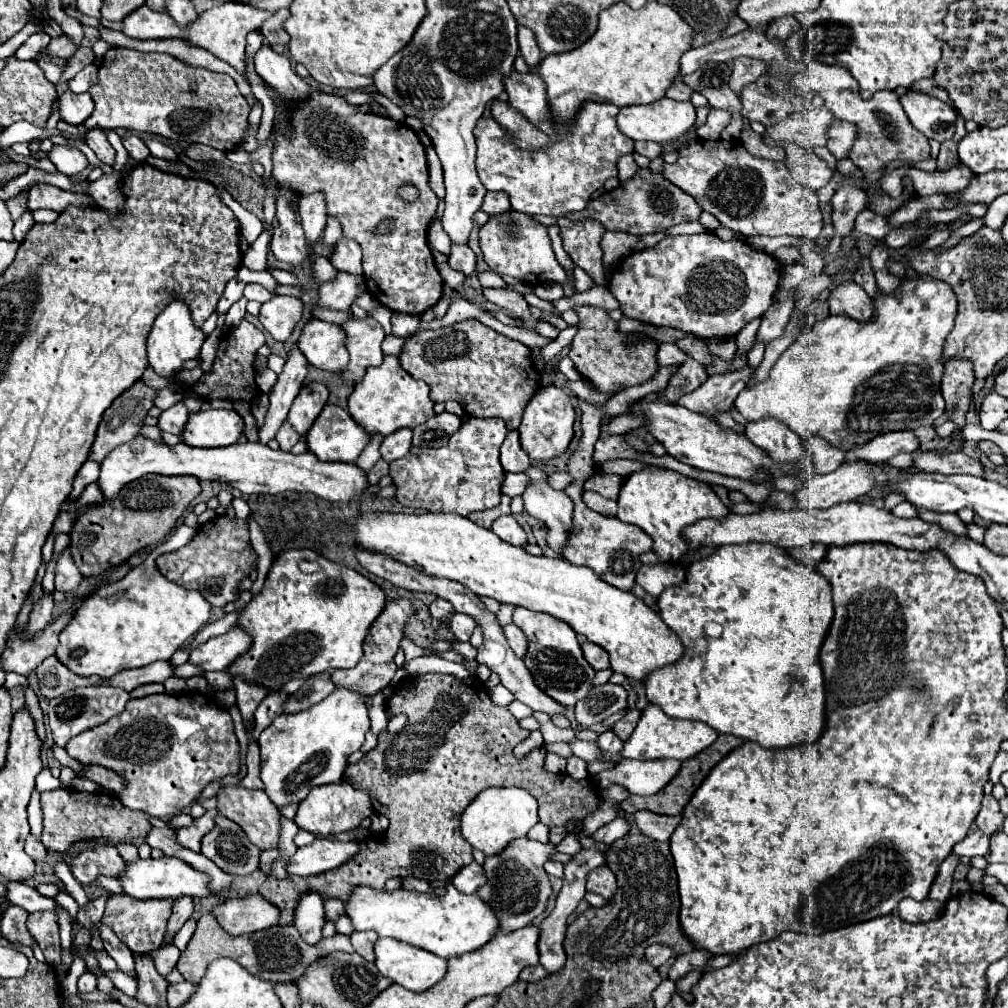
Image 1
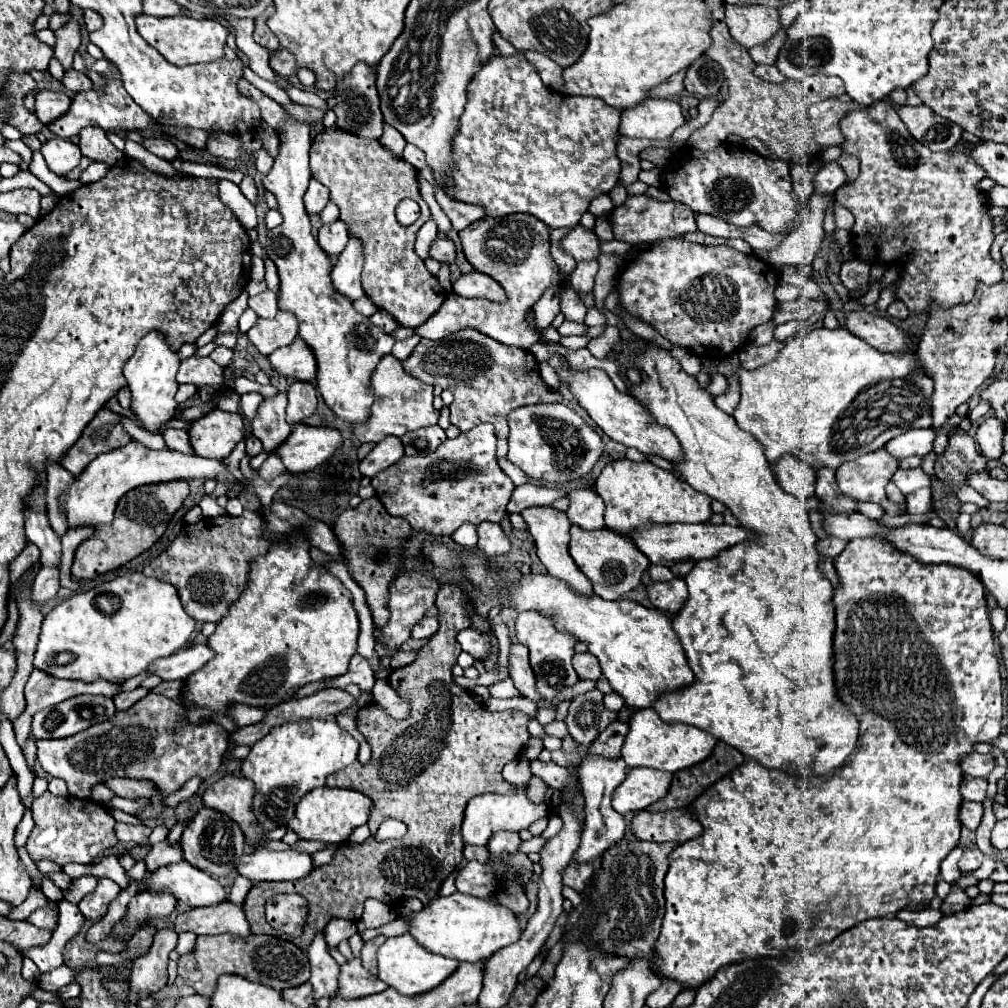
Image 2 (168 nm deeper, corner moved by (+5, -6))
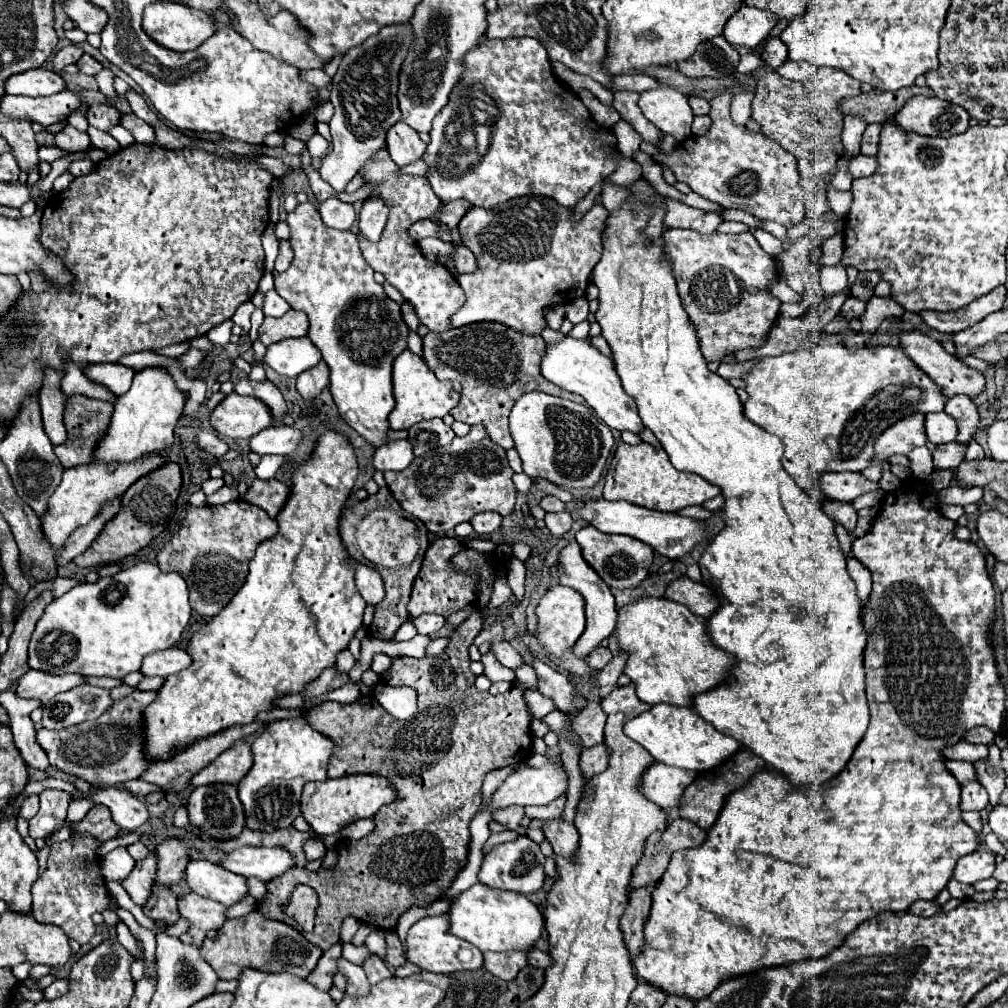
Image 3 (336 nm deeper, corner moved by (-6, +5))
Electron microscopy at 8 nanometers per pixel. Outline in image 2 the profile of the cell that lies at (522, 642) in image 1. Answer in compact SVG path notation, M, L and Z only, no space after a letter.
M512 643L510 647L510 679L514 681L514 687L530 701L540 701L542 695L536 691L536 677L528 661L526 645Z

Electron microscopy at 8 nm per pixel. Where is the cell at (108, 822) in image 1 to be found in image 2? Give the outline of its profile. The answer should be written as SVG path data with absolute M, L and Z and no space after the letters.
M50 791L42 793L32 803L34 829L26 841L26 851L32 859L52 859L60 867L66 863L92 863L106 849L116 847L118 839L114 835L114 817L104 805L92 799L56 797Z

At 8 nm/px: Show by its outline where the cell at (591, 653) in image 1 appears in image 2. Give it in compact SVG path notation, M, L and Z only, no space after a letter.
M576 653L574 659L572 659L572 665L574 665L574 671L578 673L580 679L598 681L602 677L598 659L594 655L590 655L590 653Z

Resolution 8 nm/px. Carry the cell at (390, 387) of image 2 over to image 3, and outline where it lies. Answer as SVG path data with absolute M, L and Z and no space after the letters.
M403 350L393 362L393 396L395 408L389 414L391 430L407 430L421 420L429 420L435 416L443 418L453 410L453 406L459 404L459 394L453 390L451 382L437 380L437 376L427 368L425 360L411 350Z

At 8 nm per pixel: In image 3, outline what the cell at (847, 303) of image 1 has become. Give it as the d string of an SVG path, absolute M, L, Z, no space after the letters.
M899 330L899 346L905 352L907 358L911 358L927 376L933 378L933 382L937 382L943 388L945 396L955 396L955 394L967 394L969 398L977 396L979 392L983 392L985 388L985 376L979 374L977 370L969 368L967 364L963 364L961 360L957 360L955 356L947 354L943 344L933 340L929 334L921 332L921 330Z

